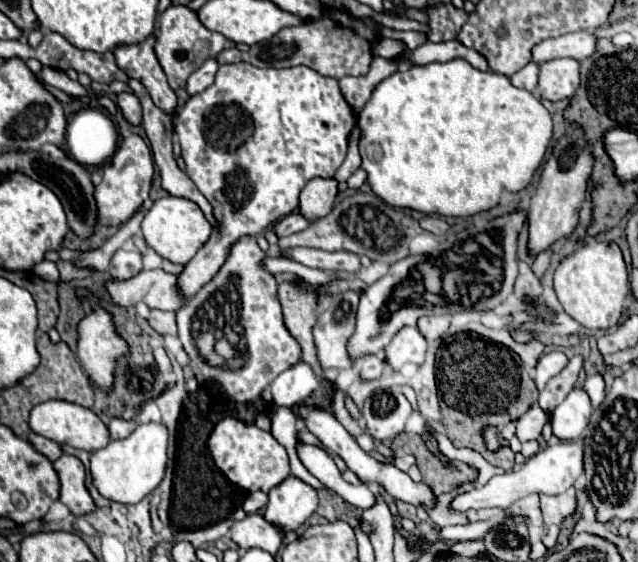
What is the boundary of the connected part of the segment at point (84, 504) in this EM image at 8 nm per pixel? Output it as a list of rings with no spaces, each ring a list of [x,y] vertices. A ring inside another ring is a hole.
[[[70,454],[54,460],[54,470],[60,478],[60,500],[70,508],[72,514],[86,514],[94,510],[94,502],[84,486],[86,470],[84,464]]]

